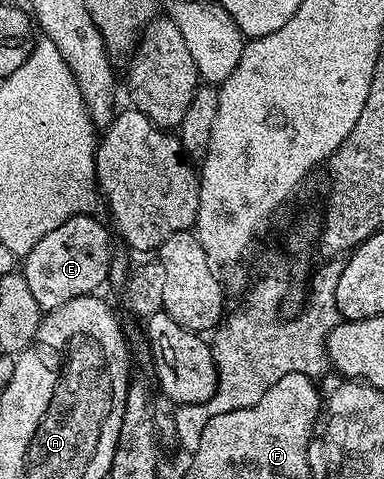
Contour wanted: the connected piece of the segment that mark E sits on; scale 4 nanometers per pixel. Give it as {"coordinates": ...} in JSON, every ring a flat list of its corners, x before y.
{"coordinates":[[94,214,73,216,64,222,64,226,56,226,52,234,44,234,44,238,32,246,24,258,23,264,26,265,21,265,20,271,43,313,52,311,56,306,64,306,64,302,72,302,72,298,97,293,98,287,109,281,112,249,111,229,107,228]]}

